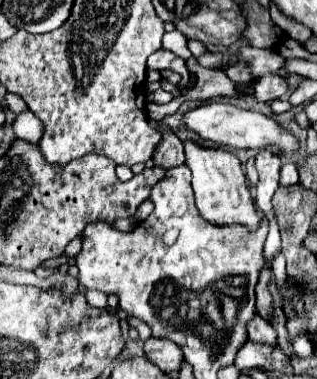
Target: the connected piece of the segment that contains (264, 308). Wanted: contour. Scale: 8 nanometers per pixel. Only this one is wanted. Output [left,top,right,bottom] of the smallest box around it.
[256,269,272,319]

